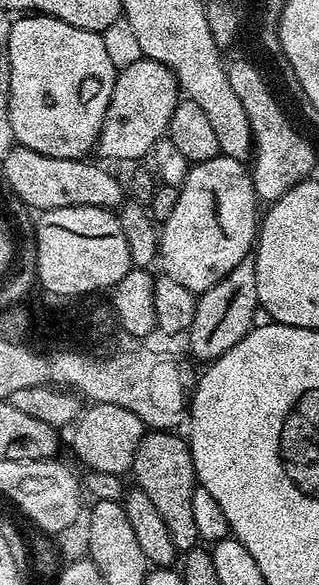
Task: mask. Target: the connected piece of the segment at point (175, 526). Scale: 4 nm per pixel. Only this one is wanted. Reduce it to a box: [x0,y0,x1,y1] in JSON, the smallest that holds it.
[130,431,200,551]

